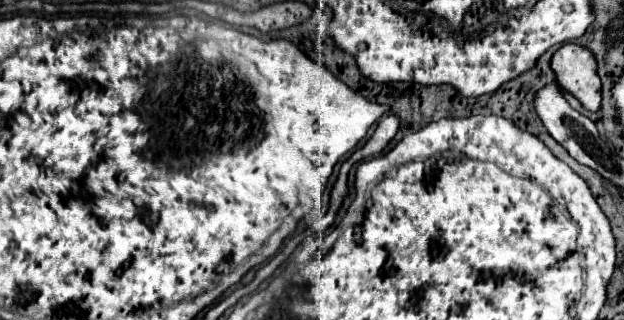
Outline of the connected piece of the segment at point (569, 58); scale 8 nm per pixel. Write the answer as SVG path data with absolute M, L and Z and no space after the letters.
M564 45L552 57L552 69L560 87L572 93L584 109L600 111L600 79L596 75L594 55L578 45Z

